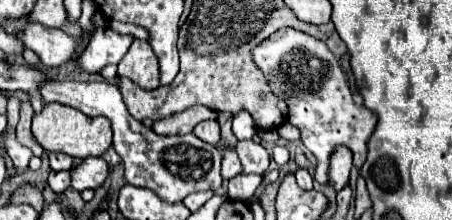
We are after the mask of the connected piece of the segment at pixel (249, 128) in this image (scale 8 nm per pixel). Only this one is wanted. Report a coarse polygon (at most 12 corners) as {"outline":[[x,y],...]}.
{"outline":[[245,109],[233,117],[237,139],[253,139],[257,133],[253,117]]}

